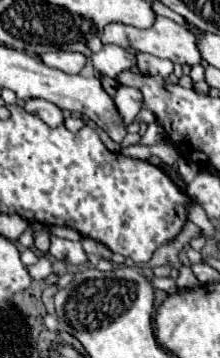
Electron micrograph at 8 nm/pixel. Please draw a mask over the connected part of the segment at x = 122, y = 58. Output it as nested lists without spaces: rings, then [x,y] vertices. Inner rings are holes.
[[[103,46],[101,52],[97,52],[93,58],[91,58],[93,66],[97,72],[101,72],[103,76],[109,76],[109,78],[117,78],[121,72],[129,70],[133,64],[135,64],[135,56],[127,50],[123,50],[121,46]]]

